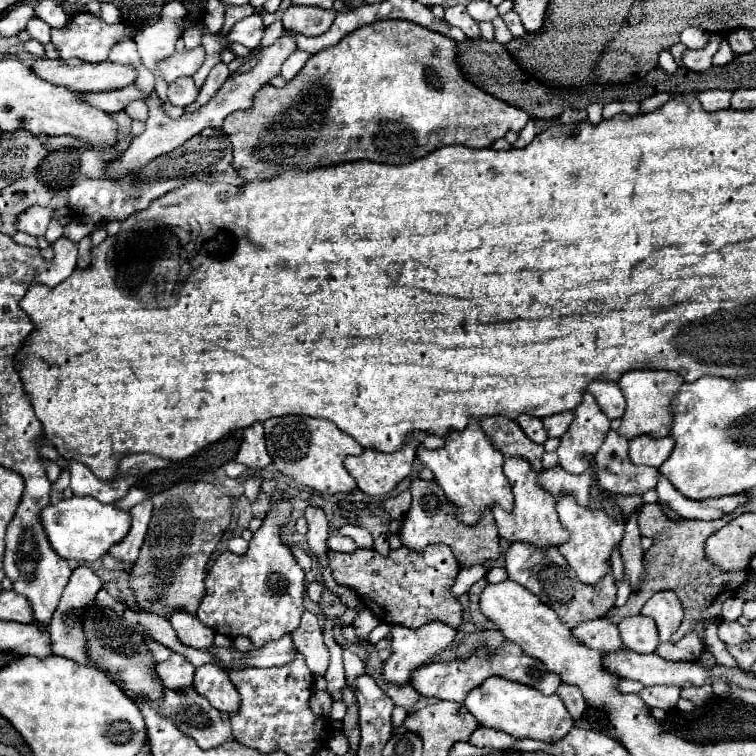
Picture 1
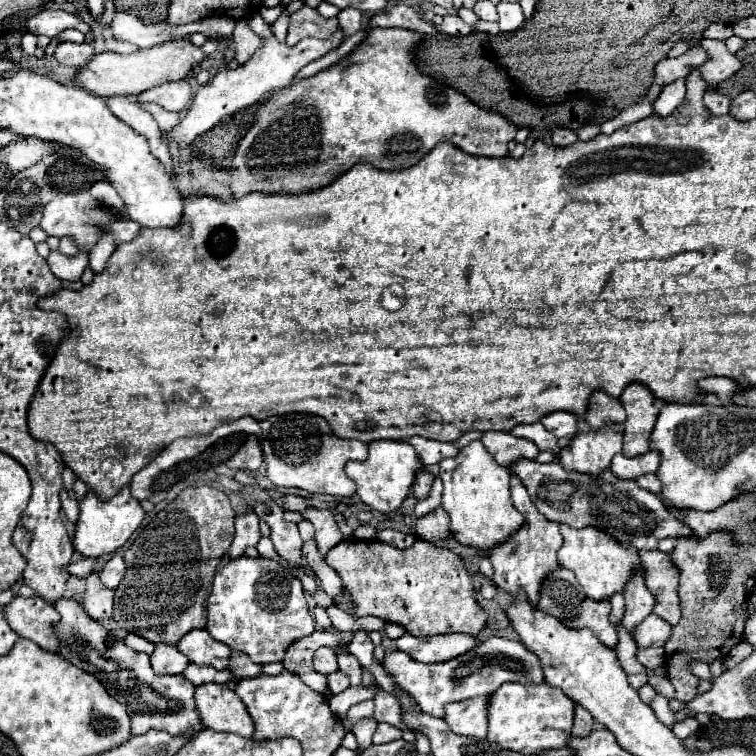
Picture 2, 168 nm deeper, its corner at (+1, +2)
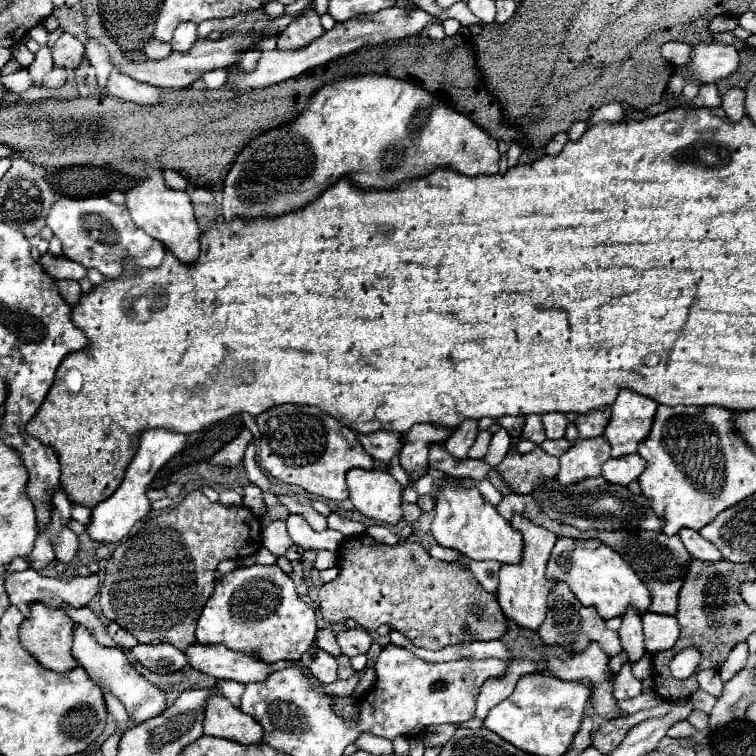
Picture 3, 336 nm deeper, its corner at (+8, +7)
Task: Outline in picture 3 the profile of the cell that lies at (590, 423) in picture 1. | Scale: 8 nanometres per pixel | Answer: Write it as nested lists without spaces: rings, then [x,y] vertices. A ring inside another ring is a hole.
[[[603,437],[577,439],[567,455],[561,457],[559,483],[573,485],[587,477],[601,475],[601,465],[609,459],[609,445]]]

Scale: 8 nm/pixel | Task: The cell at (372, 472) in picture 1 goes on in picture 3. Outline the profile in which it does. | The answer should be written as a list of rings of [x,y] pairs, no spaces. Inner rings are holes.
[[[351,469],[347,473],[349,499],[355,509],[375,521],[397,525],[403,517],[403,487],[387,471]]]

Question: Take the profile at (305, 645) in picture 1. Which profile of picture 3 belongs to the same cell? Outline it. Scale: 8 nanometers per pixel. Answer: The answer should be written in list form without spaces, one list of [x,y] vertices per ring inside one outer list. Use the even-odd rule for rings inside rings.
[[[313,647],[309,649],[301,661],[313,671],[313,675],[323,681],[323,683],[333,683],[337,681],[337,659],[331,657],[329,653],[325,653],[323,649],[319,647]]]

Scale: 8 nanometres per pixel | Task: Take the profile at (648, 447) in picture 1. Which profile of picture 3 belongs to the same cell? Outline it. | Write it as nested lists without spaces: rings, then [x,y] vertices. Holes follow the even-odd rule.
[[[635,453],[635,455],[625,455],[619,459],[609,459],[603,463],[603,479],[613,483],[613,485],[621,485],[627,487],[631,481],[635,481],[641,471],[643,471],[643,459]]]

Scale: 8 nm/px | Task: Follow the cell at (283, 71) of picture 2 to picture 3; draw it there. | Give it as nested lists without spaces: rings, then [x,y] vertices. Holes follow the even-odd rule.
[[[391,7],[391,9],[383,9],[375,15],[361,15],[361,17],[353,17],[347,19],[343,23],[337,23],[331,31],[327,31],[323,37],[315,39],[311,45],[297,49],[297,51],[267,51],[263,53],[259,65],[255,71],[251,73],[237,73],[235,77],[229,75],[231,87],[235,91],[249,91],[249,89],[261,89],[261,87],[269,87],[287,79],[293,79],[309,69],[315,69],[319,65],[325,65],[329,61],[335,61],[343,55],[349,55],[361,47],[377,47],[389,41],[401,41],[405,37],[417,37],[425,31],[427,25],[431,23],[441,23],[441,19],[437,19],[435,15],[423,11],[423,9],[405,9],[405,7]]]

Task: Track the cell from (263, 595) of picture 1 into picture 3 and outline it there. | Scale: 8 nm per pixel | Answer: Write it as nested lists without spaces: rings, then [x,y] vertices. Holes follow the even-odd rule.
[[[251,565],[235,569],[215,583],[215,591],[197,621],[195,635],[199,645],[225,645],[275,663],[281,659],[301,659],[311,649],[315,631],[315,609],[299,601],[291,577],[277,565]]]

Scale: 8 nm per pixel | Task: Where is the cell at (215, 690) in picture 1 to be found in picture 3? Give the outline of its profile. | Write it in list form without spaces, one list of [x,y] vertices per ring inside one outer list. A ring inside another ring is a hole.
[[[215,695],[207,701],[205,715],[205,735],[239,741],[241,745],[259,745],[263,743],[261,725],[245,715],[241,709],[233,707],[225,697]]]

